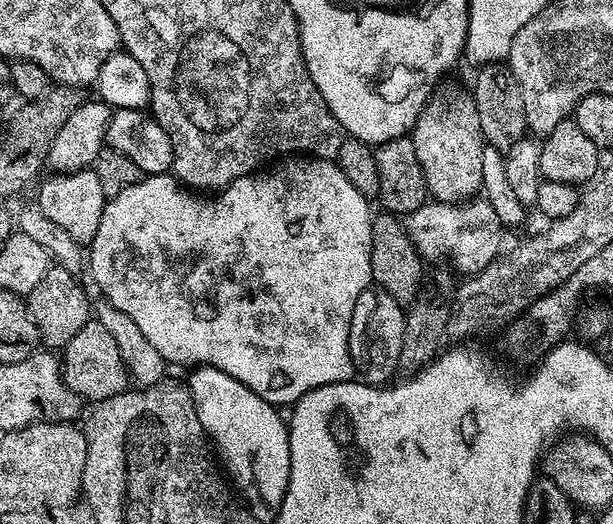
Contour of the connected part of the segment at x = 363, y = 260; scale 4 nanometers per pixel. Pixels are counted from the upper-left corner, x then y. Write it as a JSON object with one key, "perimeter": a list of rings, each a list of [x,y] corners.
{"perimeter":[[[299,153],[281,158],[251,175],[238,177],[229,187],[211,197],[181,185],[171,174],[144,175],[140,182],[130,185],[130,189],[122,189],[118,197],[105,202],[98,233],[94,233],[86,251],[86,263],[92,266],[92,279],[104,294],[101,296],[111,307],[122,309],[126,317],[134,320],[134,325],[142,329],[142,337],[146,337],[169,364],[192,363],[222,369],[222,373],[230,373],[230,377],[242,381],[246,389],[258,393],[266,402],[292,405],[322,385],[347,383],[353,378],[352,347],[348,338],[352,335],[352,318],[356,315],[360,294],[372,283],[370,249],[374,211],[368,208],[368,203],[369,196],[358,193],[358,189],[350,185],[346,173],[342,173],[336,162]]]}

